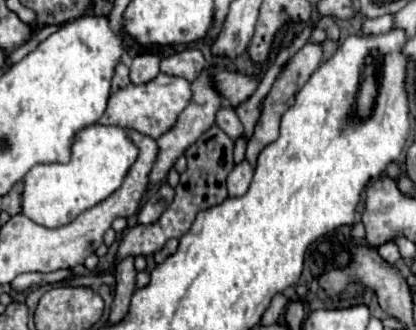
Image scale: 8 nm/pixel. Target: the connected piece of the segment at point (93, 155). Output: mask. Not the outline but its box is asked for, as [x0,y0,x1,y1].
[21,125,137,229]

